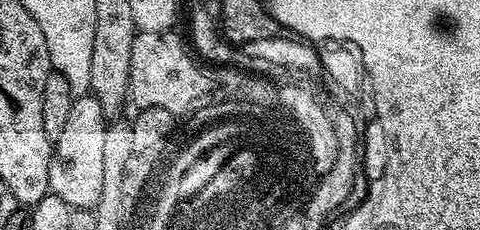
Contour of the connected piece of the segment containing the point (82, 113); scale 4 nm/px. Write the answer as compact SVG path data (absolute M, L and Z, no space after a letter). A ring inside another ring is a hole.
M94 94L79 96L75 99L71 113L68 114L64 130L55 139L49 164L50 192L62 199L74 210L93 209L102 194L104 171L104 142L108 125L104 120L106 111Z

